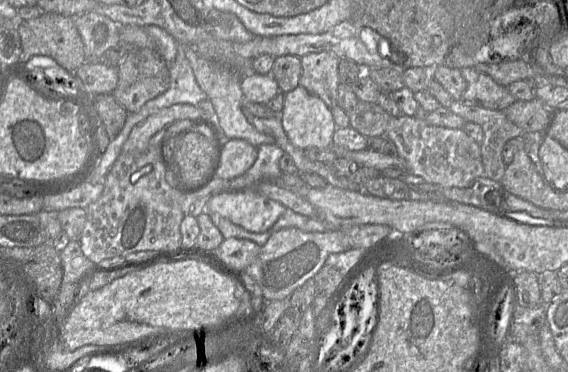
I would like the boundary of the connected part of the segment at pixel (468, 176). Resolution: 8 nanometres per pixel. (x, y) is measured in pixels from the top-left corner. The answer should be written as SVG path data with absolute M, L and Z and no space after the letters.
M401 115L391 117L385 136L396 147L407 172L428 183L445 188L467 188L477 179L484 177L480 144L462 129L432 126L422 118Z

